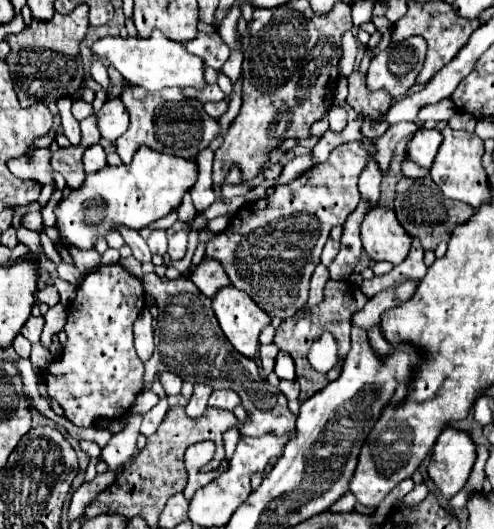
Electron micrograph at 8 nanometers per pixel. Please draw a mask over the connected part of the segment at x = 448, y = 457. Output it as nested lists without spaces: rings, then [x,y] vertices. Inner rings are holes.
[[[446,428],[430,456],[428,474],[444,498],[460,492],[476,462],[476,444],[468,432]]]

